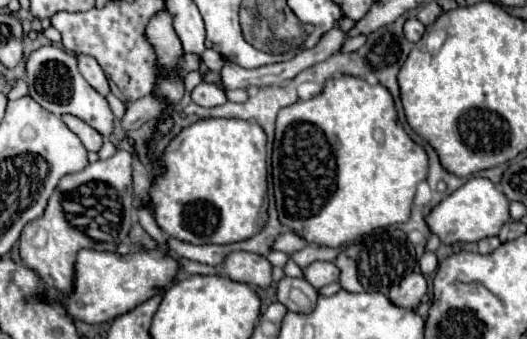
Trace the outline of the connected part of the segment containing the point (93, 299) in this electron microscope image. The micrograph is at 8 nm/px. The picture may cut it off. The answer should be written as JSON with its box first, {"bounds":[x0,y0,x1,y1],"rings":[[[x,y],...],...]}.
{"bounds":[65,249,181,323],"rings":[[[81,249],[75,265],[75,291],[65,297],[67,313],[73,319],[85,323],[105,323],[119,315],[129,313],[133,307],[145,303],[153,295],[159,295],[177,277],[181,265],[171,255],[153,255],[147,251],[137,251],[129,255],[101,253],[91,249]]]}

